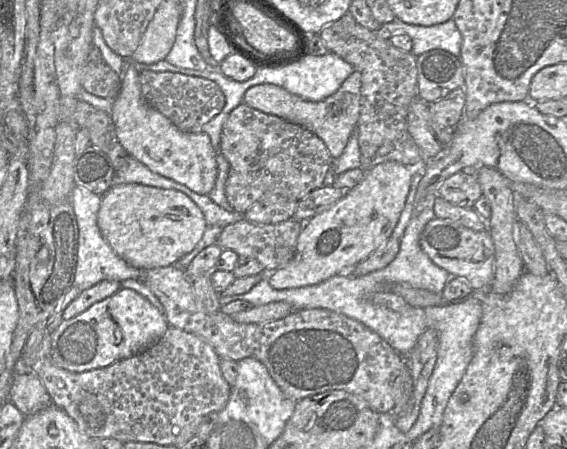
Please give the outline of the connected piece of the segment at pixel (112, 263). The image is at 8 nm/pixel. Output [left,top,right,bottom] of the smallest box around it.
[69,185,146,291]

